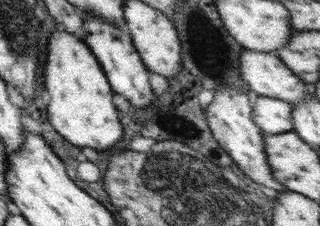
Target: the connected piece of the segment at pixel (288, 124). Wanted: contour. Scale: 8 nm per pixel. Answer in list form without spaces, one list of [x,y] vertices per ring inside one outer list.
[[[258,96],[251,117],[264,134],[277,135],[293,130],[292,109],[293,105],[284,100]]]

